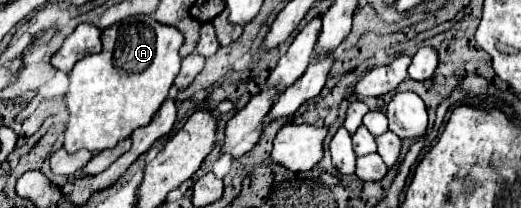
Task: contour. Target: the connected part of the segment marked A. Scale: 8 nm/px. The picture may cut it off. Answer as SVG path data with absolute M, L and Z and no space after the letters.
M130 17L128 21L120 21L104 29L102 51L98 55L82 57L70 73L70 87L66 93L66 105L70 113L68 127L64 133L66 153L76 153L80 149L98 153L110 149L118 145L118 141L130 137L134 129L148 125L154 113L166 101L168 91L180 71L178 49L182 43L182 33L178 29L158 23L154 17Z

